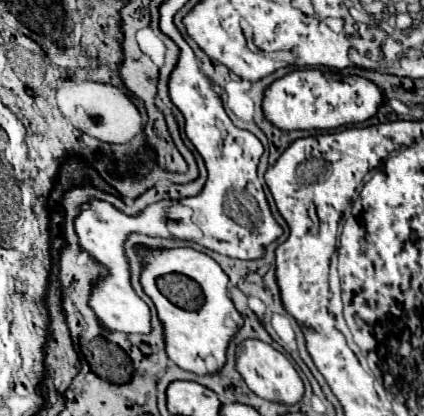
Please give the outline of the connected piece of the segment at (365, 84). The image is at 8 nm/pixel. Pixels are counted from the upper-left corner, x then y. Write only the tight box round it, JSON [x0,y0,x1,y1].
[262,69,382,131]

